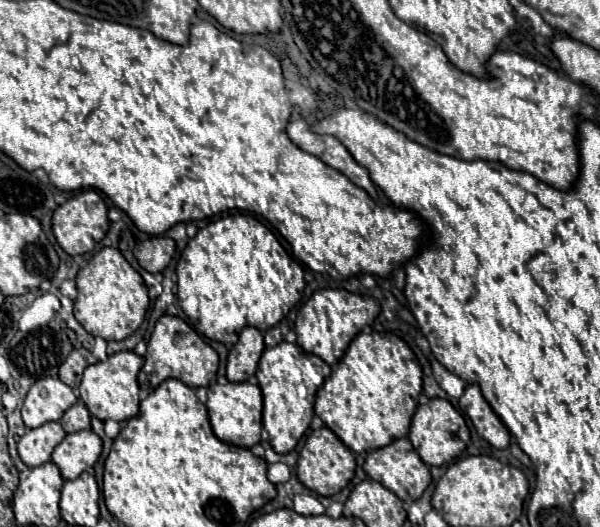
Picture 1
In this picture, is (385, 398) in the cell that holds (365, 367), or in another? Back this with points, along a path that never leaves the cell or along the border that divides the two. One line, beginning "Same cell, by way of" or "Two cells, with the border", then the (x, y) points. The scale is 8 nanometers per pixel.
Same cell, by way of (377, 383)

